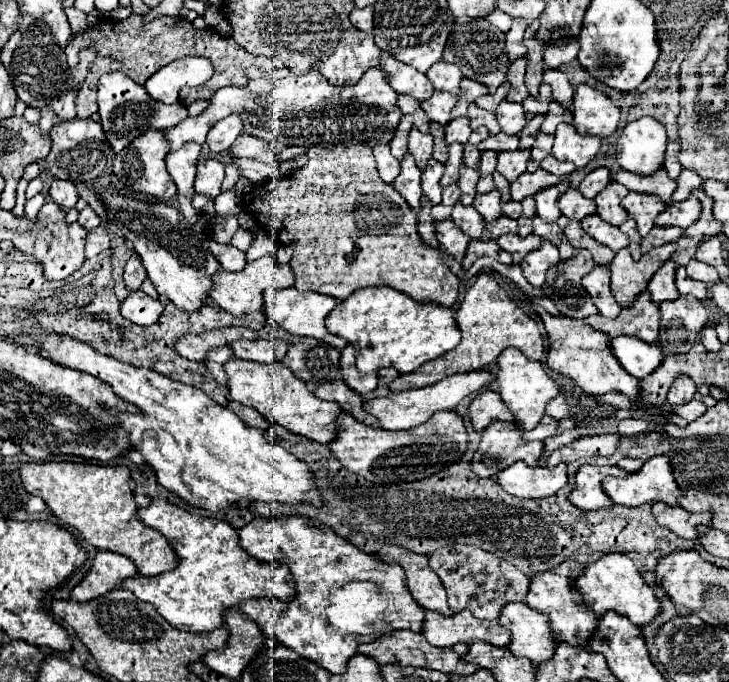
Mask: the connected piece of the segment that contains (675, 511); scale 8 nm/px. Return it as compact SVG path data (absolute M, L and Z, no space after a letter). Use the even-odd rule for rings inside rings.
M654 502L652 514L660 526L672 530L680 538L690 538L690 540L698 538L696 526L708 526L708 522L712 518L710 512L694 514L694 512L688 512L680 506L666 506L664 502Z

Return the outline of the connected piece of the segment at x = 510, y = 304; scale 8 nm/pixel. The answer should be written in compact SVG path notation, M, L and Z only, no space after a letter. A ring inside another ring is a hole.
M480 274L476 284L466 292L462 304L456 310L456 324L462 332L462 342L444 354L442 358L436 358L434 362L426 362L426 366L420 366L414 374L402 374L394 382L390 382L392 392L404 392L412 388L424 388L440 382L446 376L452 374L466 374L476 370L490 368L498 354L506 348L518 348L526 358L540 360L544 352L544 340L538 328L538 322L530 318L496 282L492 274Z

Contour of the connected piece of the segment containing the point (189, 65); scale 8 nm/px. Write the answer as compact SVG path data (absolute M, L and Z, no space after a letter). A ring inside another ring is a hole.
M186 56L186 58L170 62L162 70L158 70L154 76L150 76L144 88L150 94L150 98L164 104L174 104L178 100L180 88L202 86L204 82L212 78L212 74L214 74L214 66L208 58Z

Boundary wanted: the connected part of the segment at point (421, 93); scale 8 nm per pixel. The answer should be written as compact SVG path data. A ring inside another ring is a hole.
M382 52L378 68L382 68L386 72L388 84L398 94L408 94L408 96L416 98L418 102L424 102L426 98L430 98L434 94L434 86L424 74L420 74L418 70L414 70L408 64L398 62L388 52Z

